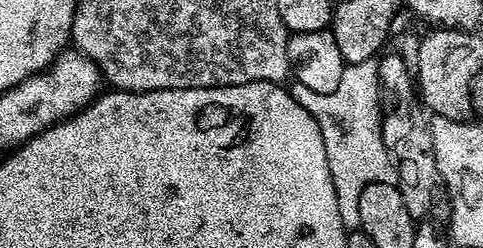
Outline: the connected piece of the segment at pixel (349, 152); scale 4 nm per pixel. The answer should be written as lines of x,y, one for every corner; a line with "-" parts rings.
373,59
346,64
339,87
331,94
316,94
298,83
291,89
297,102
311,111
319,123
319,131
323,131
323,147
327,147
327,167
331,167
331,179
335,183
339,219
343,219
349,231
359,226
359,195
363,195
363,187
376,181
393,183
397,179
397,170
381,134
381,83
377,67
378,62

